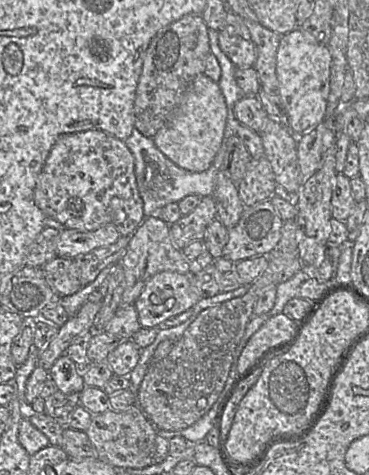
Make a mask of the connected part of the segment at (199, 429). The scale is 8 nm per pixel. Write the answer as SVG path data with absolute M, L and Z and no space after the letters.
M244 372L237 373L234 381L232 382L229 390L227 391L223 399L219 397L219 399L211 407L211 409L206 414L204 414L199 420L197 420L194 424L177 431L158 430L158 435L168 440L174 436L182 436L185 439L187 439L190 443L204 441L207 433L213 428L213 426L218 428L219 416L226 402L226 399L243 373Z

